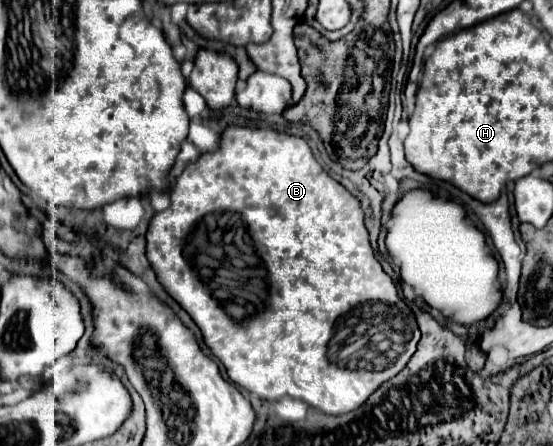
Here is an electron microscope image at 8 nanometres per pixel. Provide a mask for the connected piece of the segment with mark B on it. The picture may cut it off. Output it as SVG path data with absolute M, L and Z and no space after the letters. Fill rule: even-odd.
M228 125L220 135L220 147L212 153L200 155L194 163L188 163L184 171L176 177L174 185L168 189L168 197L170 207L162 213L156 213L150 221L146 233L146 255L168 295L176 299L182 309L192 317L192 321L200 327L204 343L210 347L212 355L226 367L232 383L268 401L294 397L306 401L310 407L316 407L326 415L342 415L360 407L380 387L382 381L392 379L398 371L402 371L406 359L414 355L420 339L416 317L412 309L398 297L394 281L390 279L390 275L384 273L382 265L374 257L358 199L320 167L320 163L314 159L310 145L302 137L270 127ZM378 303L386 305L388 311L376 311Z

